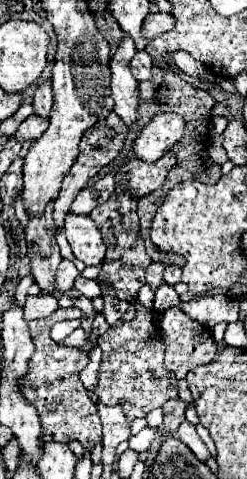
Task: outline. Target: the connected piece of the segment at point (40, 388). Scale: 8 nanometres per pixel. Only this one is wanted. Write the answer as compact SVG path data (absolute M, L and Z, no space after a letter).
M57 308L51 316L29 322L35 352L31 358L27 378L19 380L19 390L23 390L23 396L37 408L37 414L41 418L41 428L43 428L41 440L49 440L49 442L77 440L81 442L83 448L91 450L93 444L101 442L101 422L99 422L97 406L91 402L91 398L85 392L83 382L79 380L81 370L89 362L89 356L81 348L57 344L49 334L55 322L75 320L81 316L83 312L79 308Z

